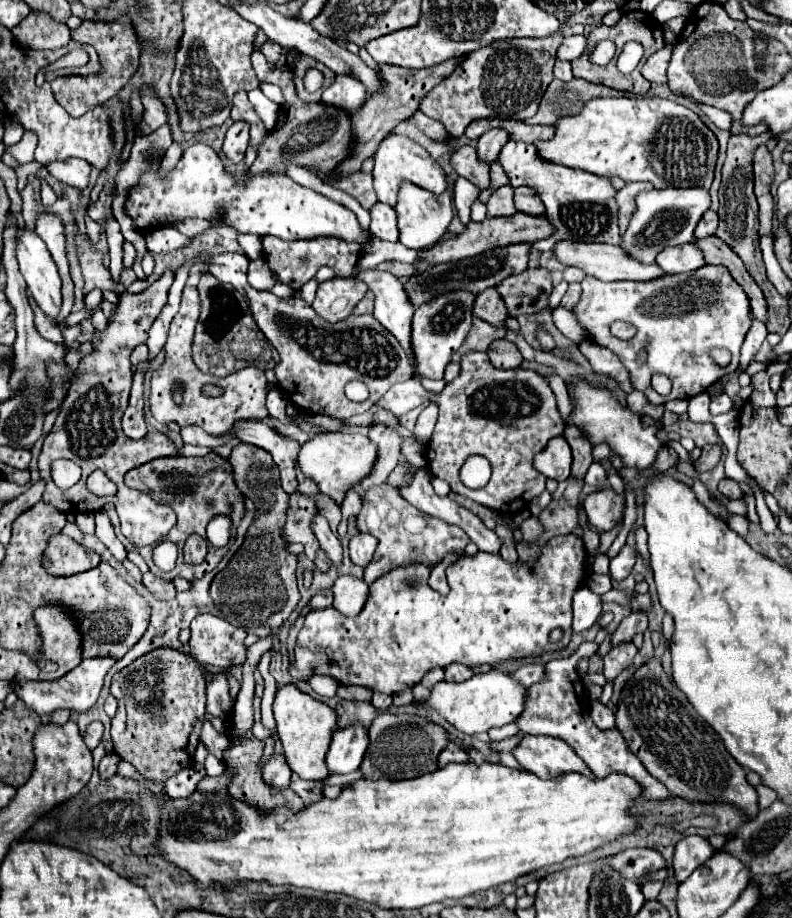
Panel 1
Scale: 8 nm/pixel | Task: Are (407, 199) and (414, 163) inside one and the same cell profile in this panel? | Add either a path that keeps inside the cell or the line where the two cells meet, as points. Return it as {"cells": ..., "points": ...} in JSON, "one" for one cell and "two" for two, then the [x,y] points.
{"cells":"two","points":[[394,207],[395,201],[397,201],[399,185],[403,181],[413,182],[420,188],[425,188],[434,194],[445,192],[449,183]]}

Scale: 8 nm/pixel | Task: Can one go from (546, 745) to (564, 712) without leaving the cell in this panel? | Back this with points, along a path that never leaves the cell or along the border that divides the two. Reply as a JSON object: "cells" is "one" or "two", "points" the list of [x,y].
{"cells":"two","points":[[522,735],[548,735],[564,740],[586,763],[586,766],[594,773],[595,777]]}

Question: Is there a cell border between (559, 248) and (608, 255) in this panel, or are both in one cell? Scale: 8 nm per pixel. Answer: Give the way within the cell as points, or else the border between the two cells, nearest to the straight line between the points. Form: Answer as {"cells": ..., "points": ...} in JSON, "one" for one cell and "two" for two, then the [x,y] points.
{"cells":"one","points":[[584,257]]}

